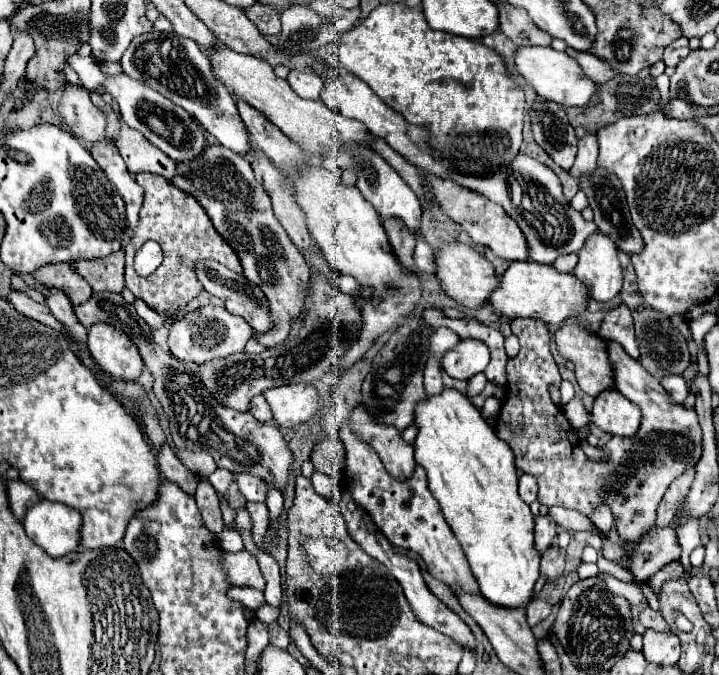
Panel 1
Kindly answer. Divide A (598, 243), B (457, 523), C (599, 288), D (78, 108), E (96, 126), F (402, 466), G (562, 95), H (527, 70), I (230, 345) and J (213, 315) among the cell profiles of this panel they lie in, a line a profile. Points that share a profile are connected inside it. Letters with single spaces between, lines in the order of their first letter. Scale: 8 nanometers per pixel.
A C
B
D E
F
G H
I J

